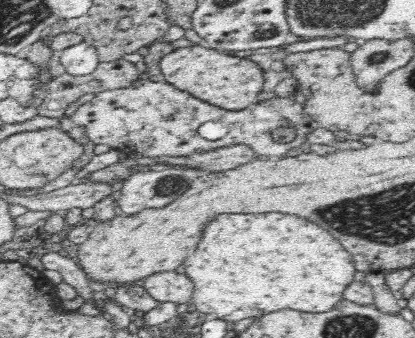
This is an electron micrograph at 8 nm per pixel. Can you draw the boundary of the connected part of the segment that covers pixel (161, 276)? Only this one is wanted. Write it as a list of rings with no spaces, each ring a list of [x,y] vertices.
[[[160,272],[144,278],[144,289],[156,302],[190,303],[194,297],[192,281],[186,275],[176,272]]]

